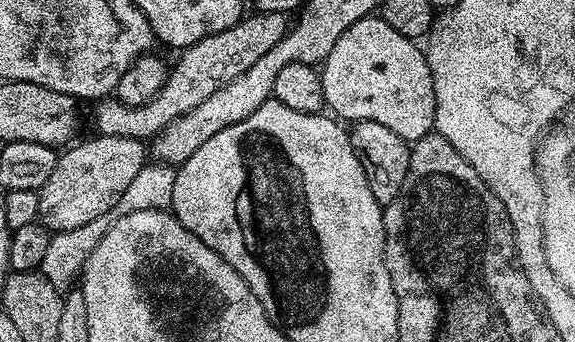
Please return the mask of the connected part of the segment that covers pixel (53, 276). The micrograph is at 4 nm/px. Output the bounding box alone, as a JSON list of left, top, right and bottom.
[40,161,176,293]

